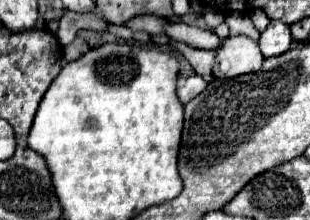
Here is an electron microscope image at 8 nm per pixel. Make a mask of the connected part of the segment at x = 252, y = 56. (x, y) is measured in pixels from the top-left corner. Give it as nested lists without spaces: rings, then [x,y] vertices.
[[[240,35],[226,37],[214,53],[216,53],[216,63],[212,67],[214,77],[238,77],[244,73],[252,73],[260,69],[264,61],[258,43],[248,37],[240,41]]]

